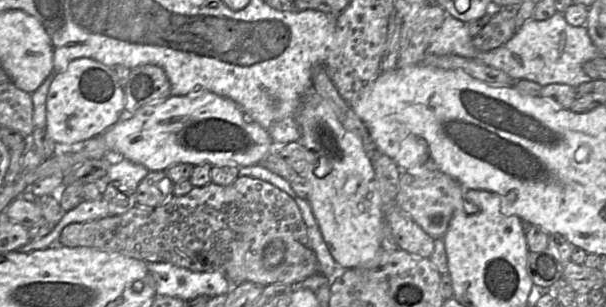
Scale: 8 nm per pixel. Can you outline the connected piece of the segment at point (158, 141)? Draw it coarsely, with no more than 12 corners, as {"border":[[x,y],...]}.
{"border":[[169,96],[101,135],[167,171],[253,166],[275,149],[237,103]]}

